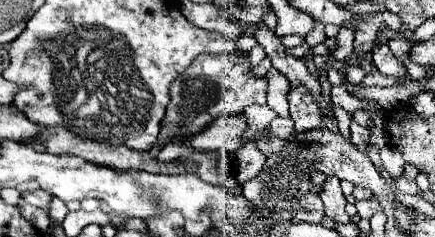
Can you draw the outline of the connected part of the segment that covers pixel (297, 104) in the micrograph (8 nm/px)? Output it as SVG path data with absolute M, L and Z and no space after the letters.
M297 86L289 90L289 112L295 122L297 132L307 132L313 128L319 128L323 122L323 110L315 102L315 96L309 88Z

